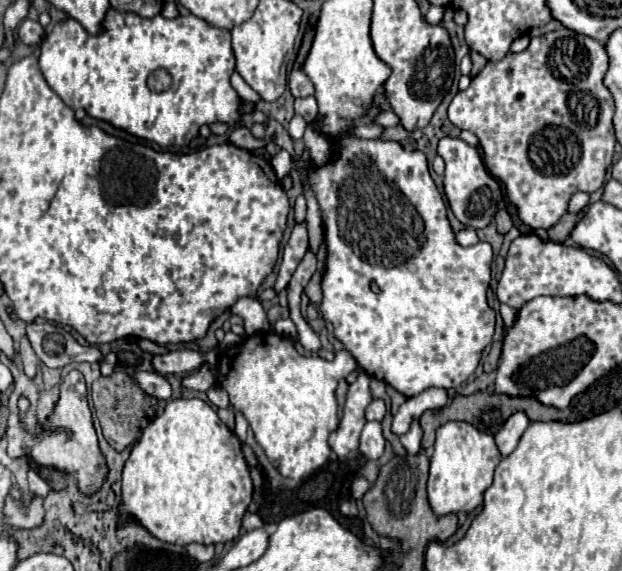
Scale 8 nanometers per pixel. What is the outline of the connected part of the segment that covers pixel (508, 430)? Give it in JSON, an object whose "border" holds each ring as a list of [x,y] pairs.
{"border":[[[522,410],[514,412],[514,414],[506,420],[506,424],[504,424],[504,426],[500,428],[500,432],[496,434],[496,444],[498,444],[500,452],[502,452],[502,456],[508,456],[508,454],[516,448],[520,436],[522,436],[524,430],[528,428],[528,424],[530,424],[530,420],[528,420],[528,416],[526,416]]]}

